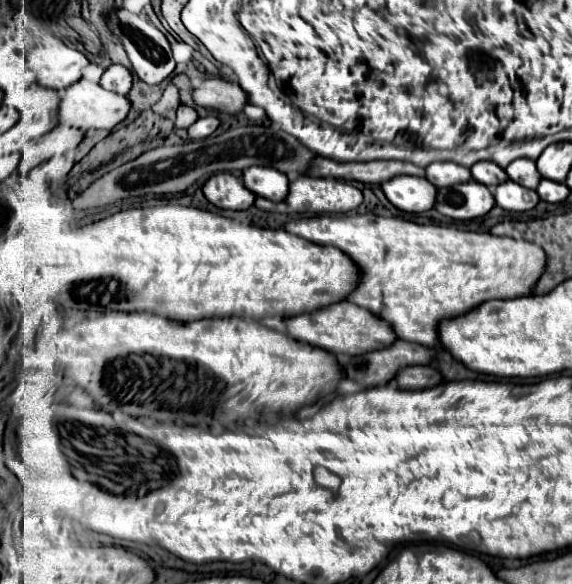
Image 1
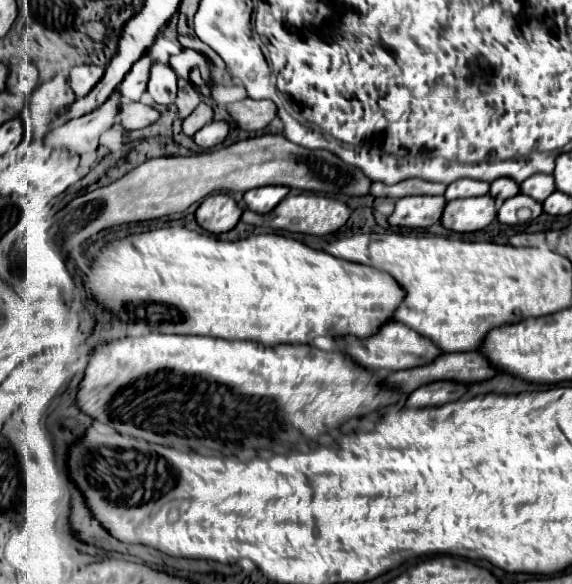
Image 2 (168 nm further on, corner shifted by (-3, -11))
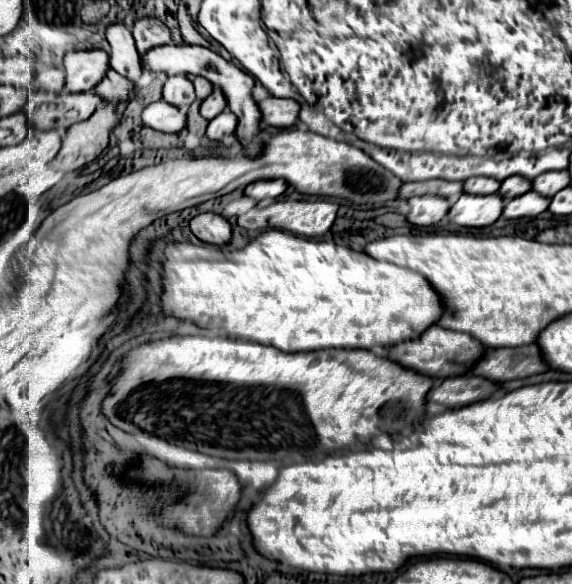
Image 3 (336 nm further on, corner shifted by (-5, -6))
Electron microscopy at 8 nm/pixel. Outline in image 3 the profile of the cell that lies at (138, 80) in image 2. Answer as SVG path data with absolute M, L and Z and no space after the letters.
M142 18L134 24L132 28L132 36L136 40L136 48L142 54L146 54L146 50L152 50L154 46L162 46L162 44L170 44L170 32L168 28L156 20L156 18Z

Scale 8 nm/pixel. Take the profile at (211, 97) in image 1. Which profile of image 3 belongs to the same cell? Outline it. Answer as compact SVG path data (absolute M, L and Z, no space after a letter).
M270 96L266 100L260 100L258 108L260 108L262 120L266 120L266 124L276 126L276 128L288 128L296 122L300 104L296 100Z

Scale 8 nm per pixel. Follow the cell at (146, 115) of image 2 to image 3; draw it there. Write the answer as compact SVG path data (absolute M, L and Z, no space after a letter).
M164 100L152 102L142 110L142 124L160 132L180 132L186 126L186 116Z

